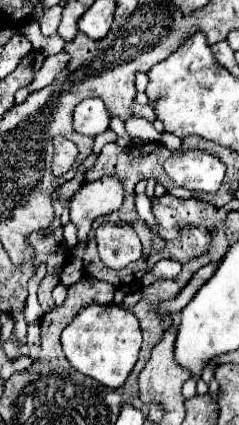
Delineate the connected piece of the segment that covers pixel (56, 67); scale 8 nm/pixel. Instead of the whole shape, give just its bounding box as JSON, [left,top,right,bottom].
[29,52,69,92]

